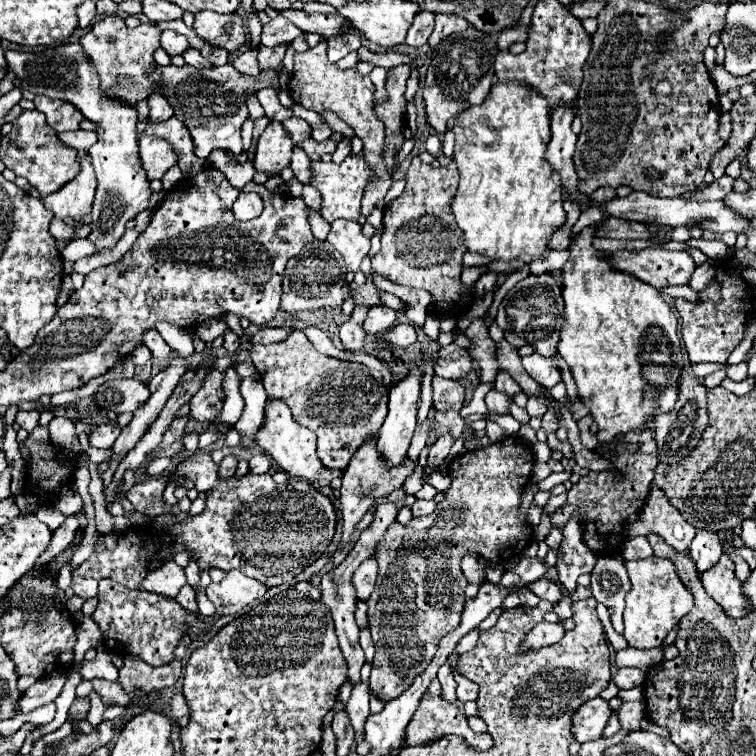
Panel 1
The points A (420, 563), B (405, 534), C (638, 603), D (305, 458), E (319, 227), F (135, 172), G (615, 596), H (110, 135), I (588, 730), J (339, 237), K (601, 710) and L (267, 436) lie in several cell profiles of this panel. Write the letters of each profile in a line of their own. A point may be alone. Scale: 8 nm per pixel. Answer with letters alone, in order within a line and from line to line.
A B
C
D L
E
F H
G
I K
J

